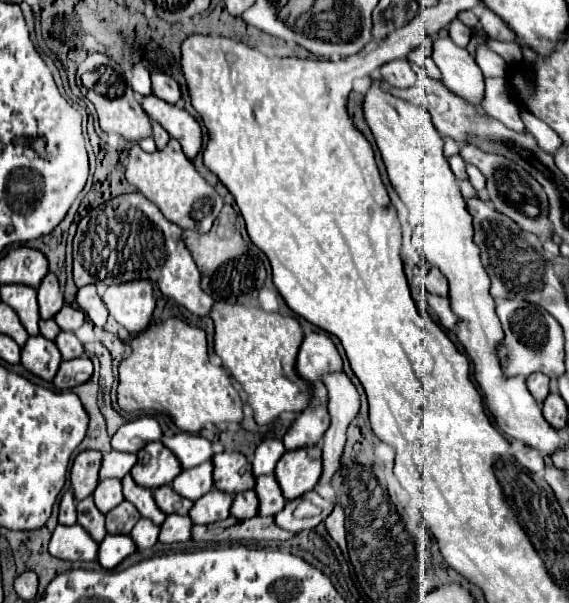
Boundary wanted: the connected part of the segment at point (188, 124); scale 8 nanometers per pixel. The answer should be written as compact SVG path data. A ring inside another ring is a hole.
M156 95L144 97L142 109L150 119L158 121L170 133L170 137L174 137L184 147L188 159L194 159L194 155L202 147L202 129L190 113L166 103L164 99L158 99Z

